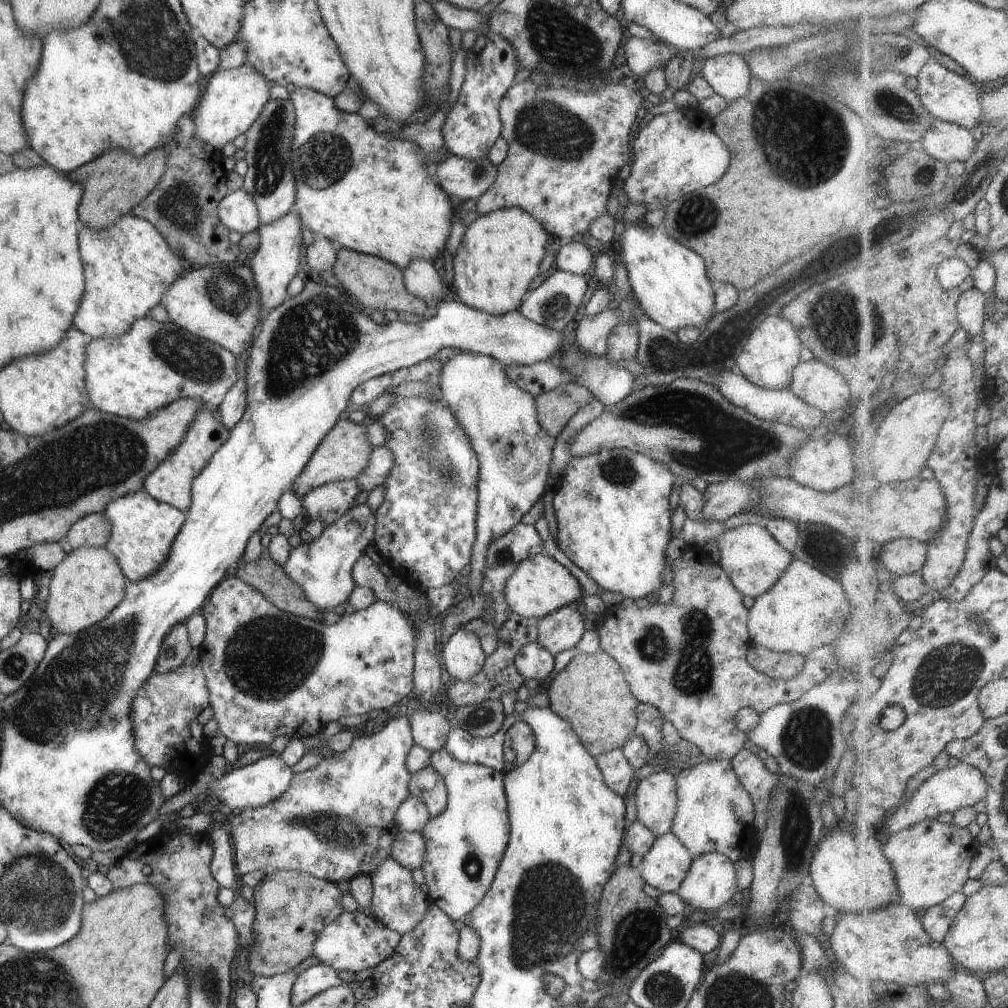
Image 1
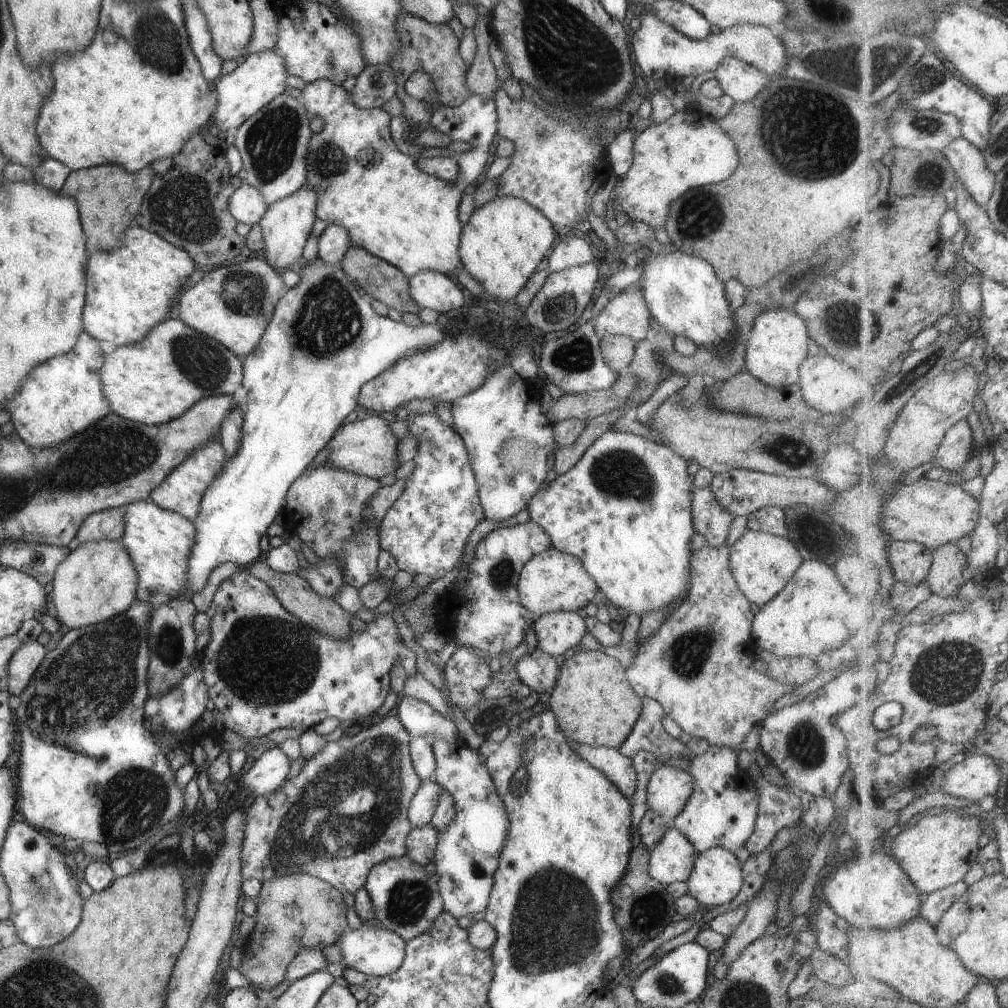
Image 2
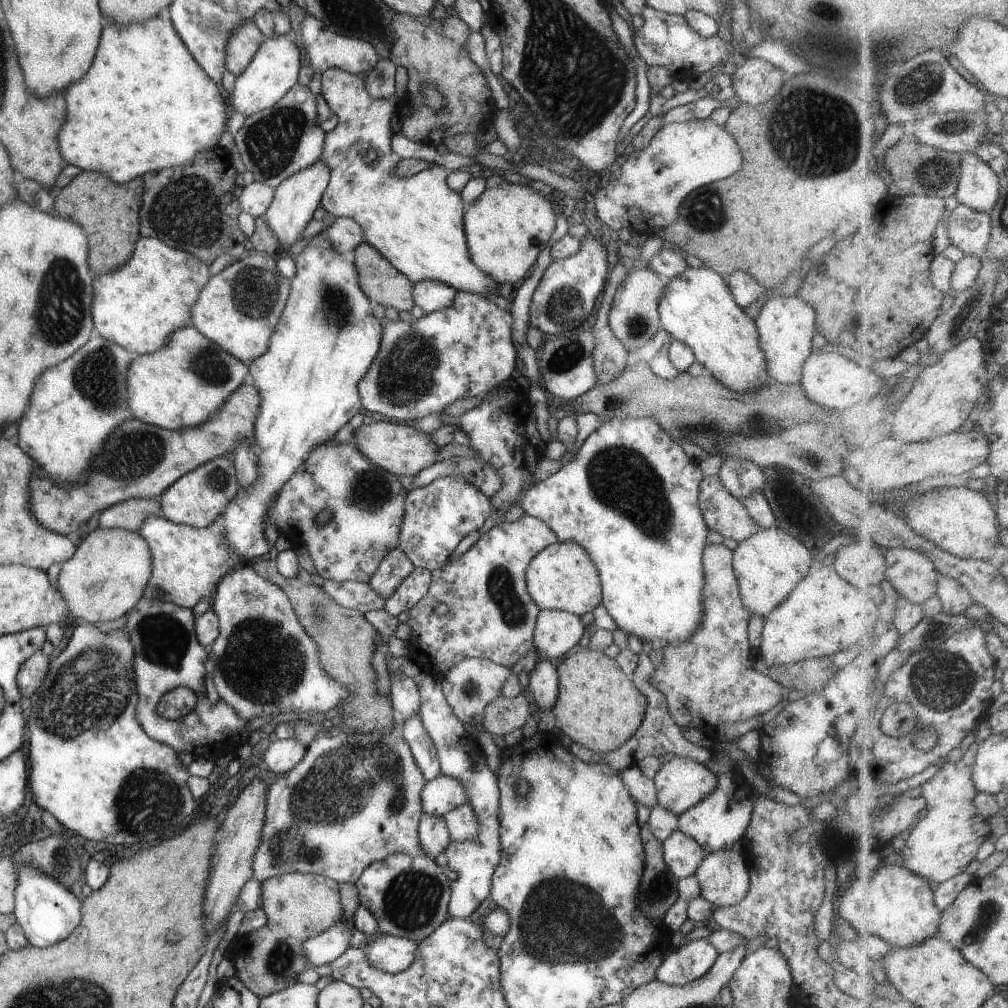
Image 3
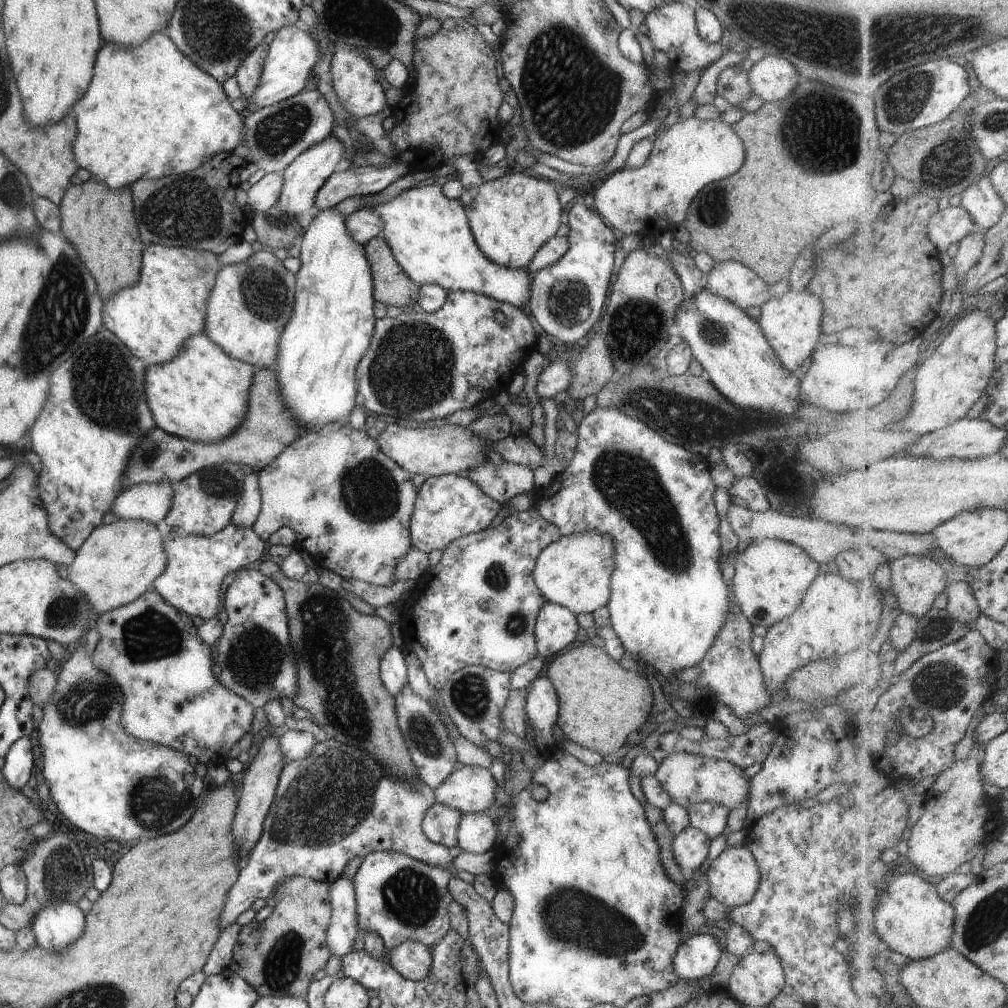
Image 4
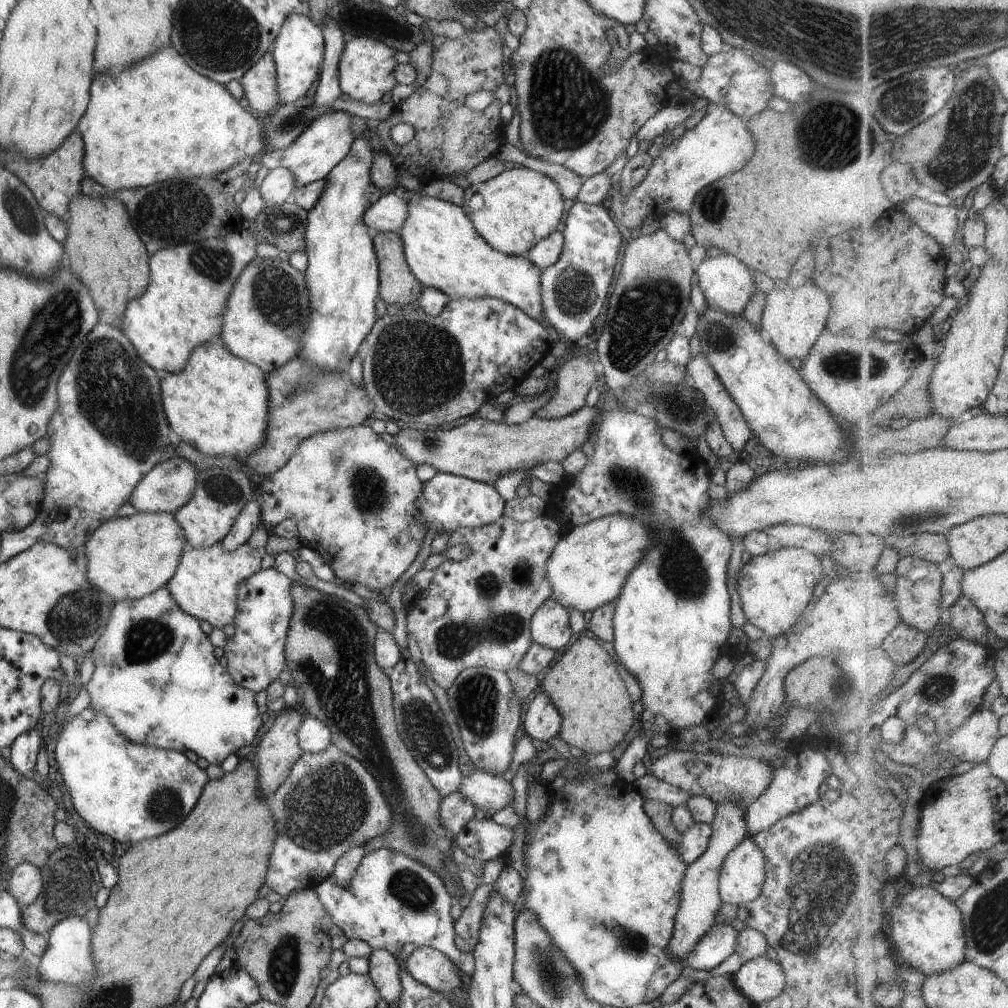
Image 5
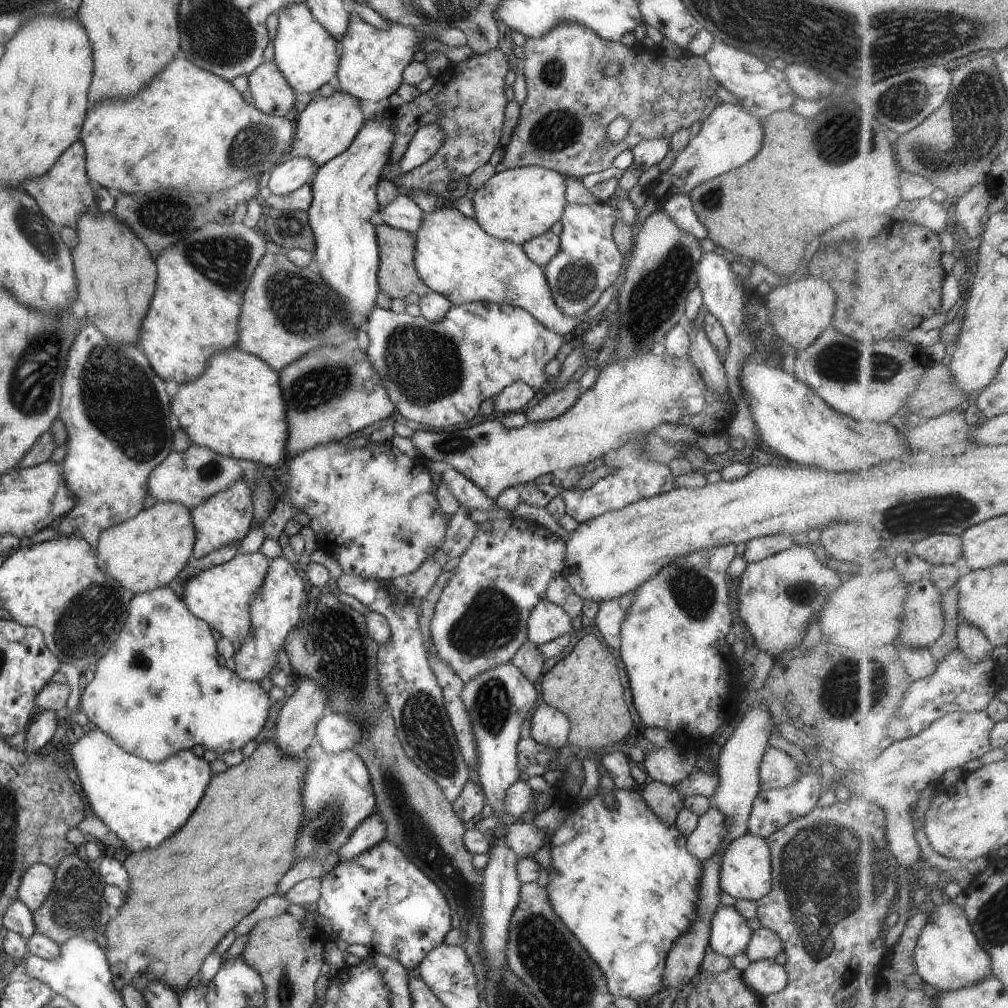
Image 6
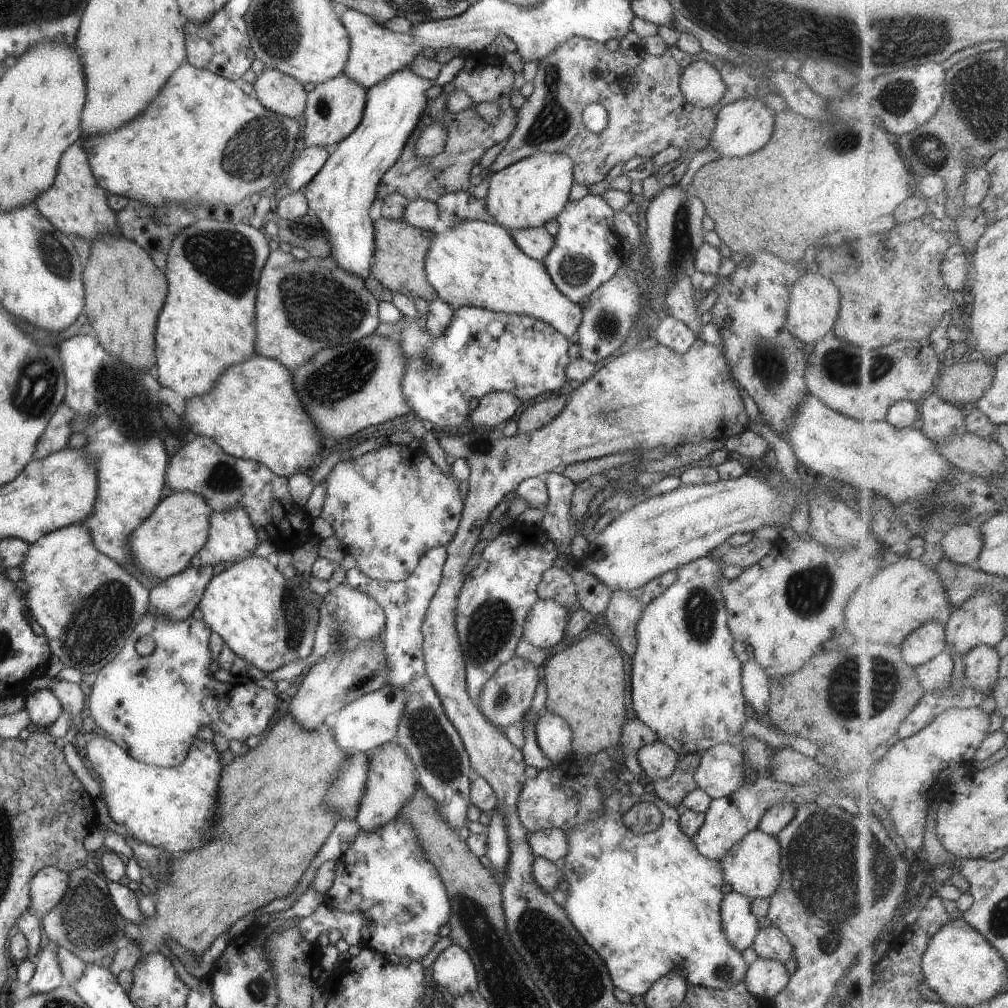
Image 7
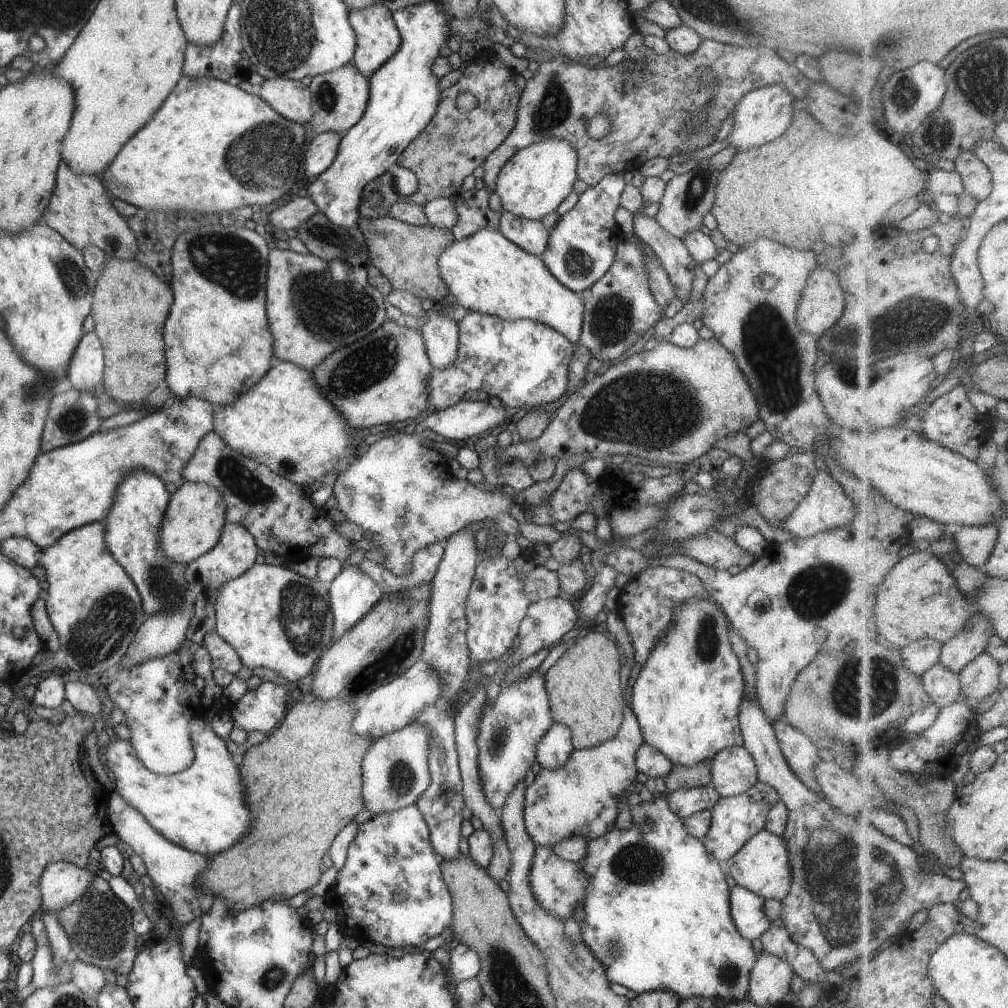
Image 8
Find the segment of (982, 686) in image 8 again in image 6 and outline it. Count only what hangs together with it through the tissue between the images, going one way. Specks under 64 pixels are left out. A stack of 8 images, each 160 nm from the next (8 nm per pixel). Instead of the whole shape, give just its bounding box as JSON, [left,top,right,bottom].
[958,621,993,663]

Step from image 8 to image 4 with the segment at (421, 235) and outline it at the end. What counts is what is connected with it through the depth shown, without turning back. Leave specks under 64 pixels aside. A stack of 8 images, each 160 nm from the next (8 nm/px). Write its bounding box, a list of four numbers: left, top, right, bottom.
[364,237,419,307]

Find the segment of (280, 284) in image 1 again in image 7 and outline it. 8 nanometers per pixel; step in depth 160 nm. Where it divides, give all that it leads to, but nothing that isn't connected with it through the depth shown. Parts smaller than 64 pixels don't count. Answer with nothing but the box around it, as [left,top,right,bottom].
[299,73,366,148]

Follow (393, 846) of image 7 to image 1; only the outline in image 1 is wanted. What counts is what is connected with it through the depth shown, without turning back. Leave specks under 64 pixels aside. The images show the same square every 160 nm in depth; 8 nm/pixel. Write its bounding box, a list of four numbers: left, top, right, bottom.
[368,856,431,935]

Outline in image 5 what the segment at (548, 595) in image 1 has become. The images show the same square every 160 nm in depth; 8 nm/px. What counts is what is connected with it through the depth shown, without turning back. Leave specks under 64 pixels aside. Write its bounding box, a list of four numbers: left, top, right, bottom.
[544,513,652,612]

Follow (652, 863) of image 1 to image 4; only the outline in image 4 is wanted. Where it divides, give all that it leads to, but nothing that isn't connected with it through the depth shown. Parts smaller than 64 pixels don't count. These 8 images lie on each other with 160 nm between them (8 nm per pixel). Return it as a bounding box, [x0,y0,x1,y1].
[672,827,710,875]

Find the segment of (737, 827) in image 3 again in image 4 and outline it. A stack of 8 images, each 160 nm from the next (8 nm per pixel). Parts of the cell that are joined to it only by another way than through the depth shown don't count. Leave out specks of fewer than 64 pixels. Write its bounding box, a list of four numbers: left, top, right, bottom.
[686,801,729,840]

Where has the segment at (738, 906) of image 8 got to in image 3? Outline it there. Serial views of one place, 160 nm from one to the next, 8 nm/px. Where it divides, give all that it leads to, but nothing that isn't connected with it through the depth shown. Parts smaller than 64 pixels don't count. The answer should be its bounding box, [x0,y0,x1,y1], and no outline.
[655,938,718,986]

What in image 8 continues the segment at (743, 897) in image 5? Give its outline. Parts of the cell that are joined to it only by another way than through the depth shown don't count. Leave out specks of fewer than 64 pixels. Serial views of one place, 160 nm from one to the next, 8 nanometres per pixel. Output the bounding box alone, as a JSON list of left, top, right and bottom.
[725,828,792,901]

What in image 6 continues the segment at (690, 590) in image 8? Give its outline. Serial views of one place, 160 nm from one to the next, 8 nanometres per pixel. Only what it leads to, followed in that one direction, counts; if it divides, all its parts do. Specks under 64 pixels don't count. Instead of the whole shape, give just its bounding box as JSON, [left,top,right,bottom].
[592,591,633,649]

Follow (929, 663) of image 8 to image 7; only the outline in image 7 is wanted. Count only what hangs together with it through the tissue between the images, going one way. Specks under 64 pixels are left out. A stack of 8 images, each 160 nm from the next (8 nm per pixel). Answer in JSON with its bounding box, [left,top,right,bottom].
[901,622,947,667]

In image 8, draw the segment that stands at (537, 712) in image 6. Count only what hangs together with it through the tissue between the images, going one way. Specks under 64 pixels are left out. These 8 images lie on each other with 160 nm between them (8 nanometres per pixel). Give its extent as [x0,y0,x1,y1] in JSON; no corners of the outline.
[534,723,572,771]

